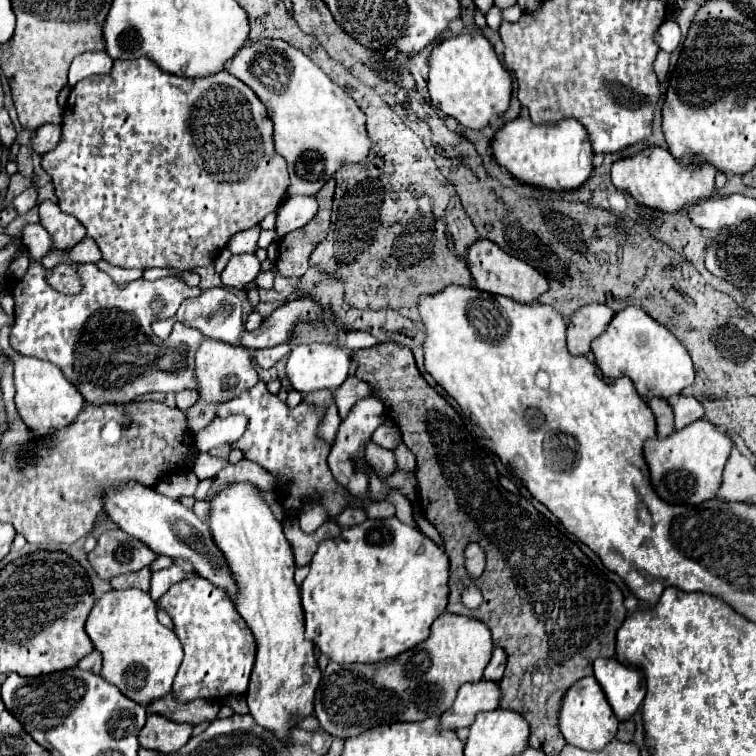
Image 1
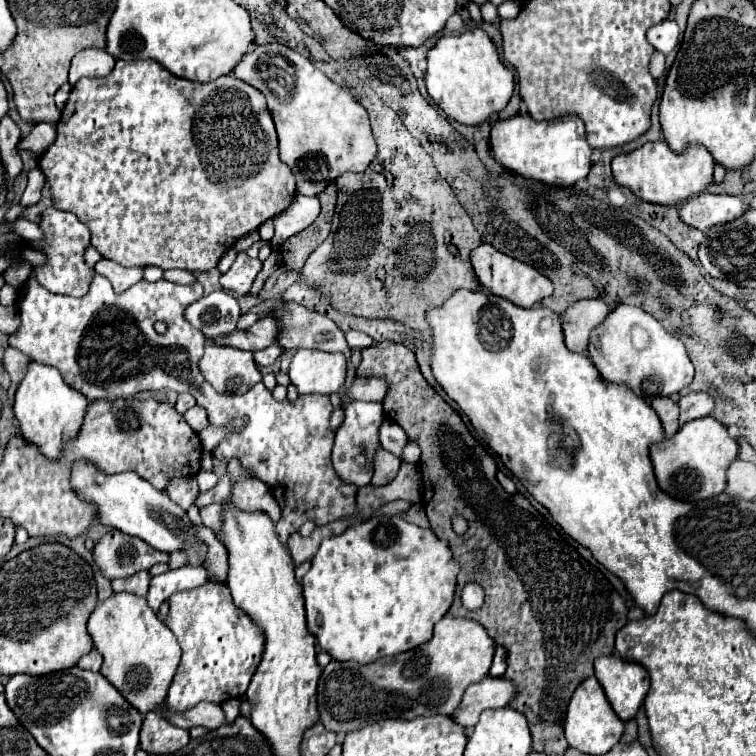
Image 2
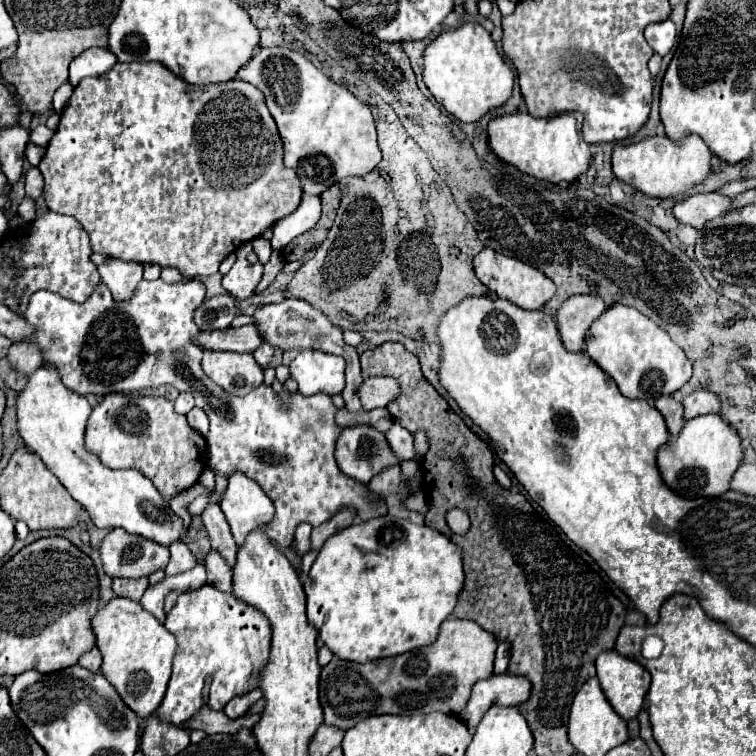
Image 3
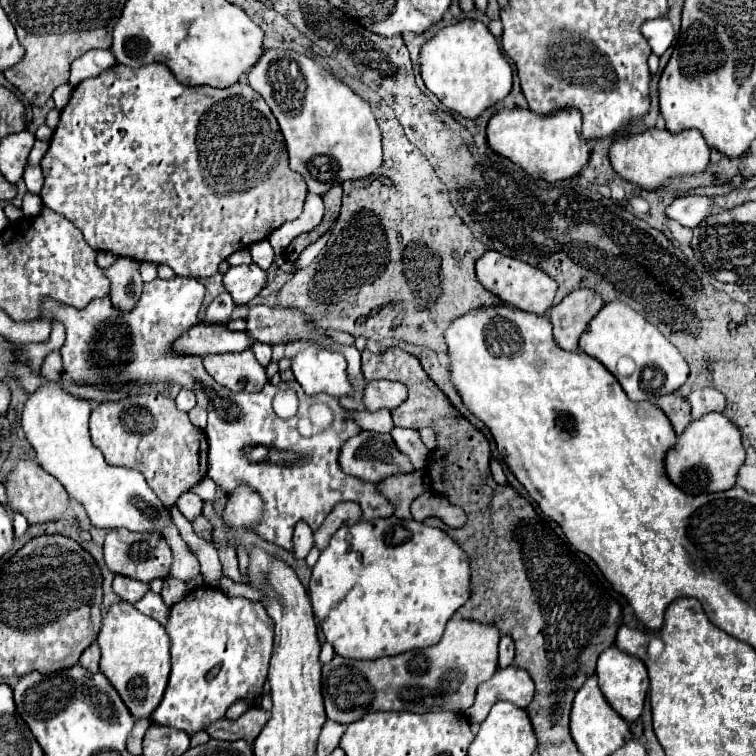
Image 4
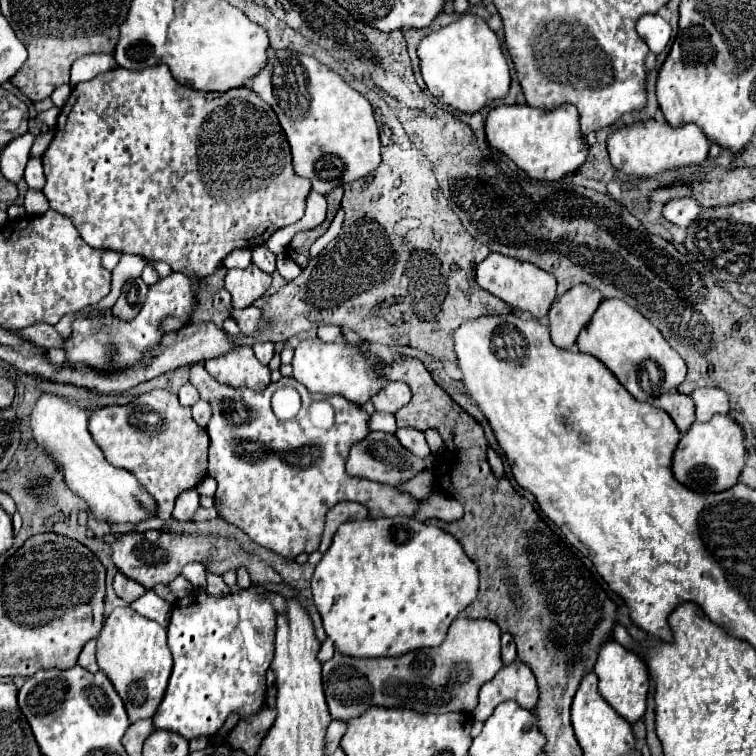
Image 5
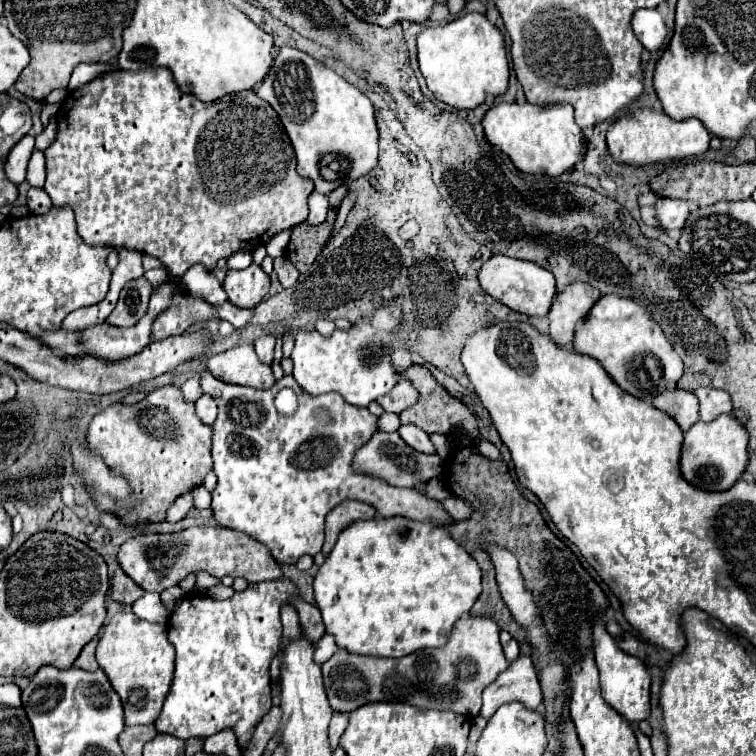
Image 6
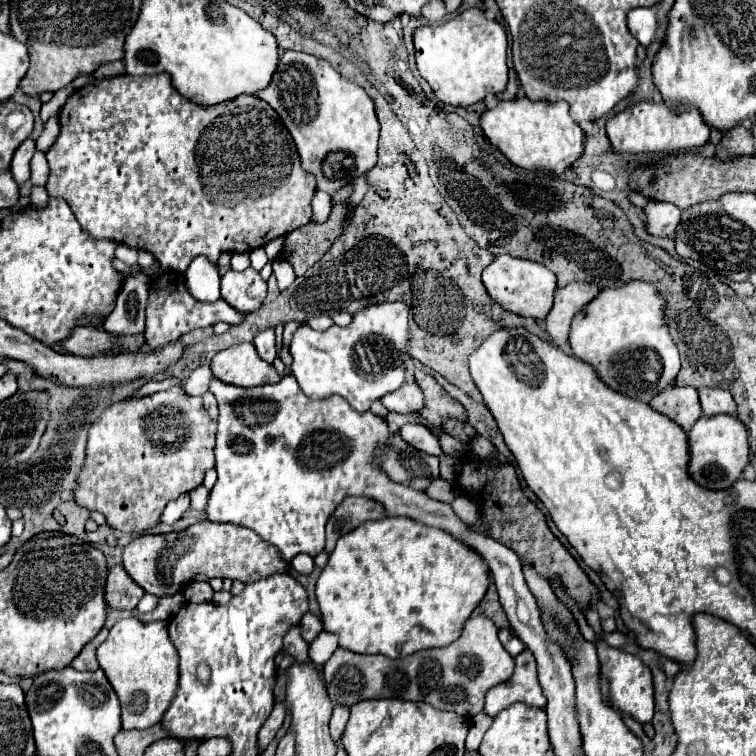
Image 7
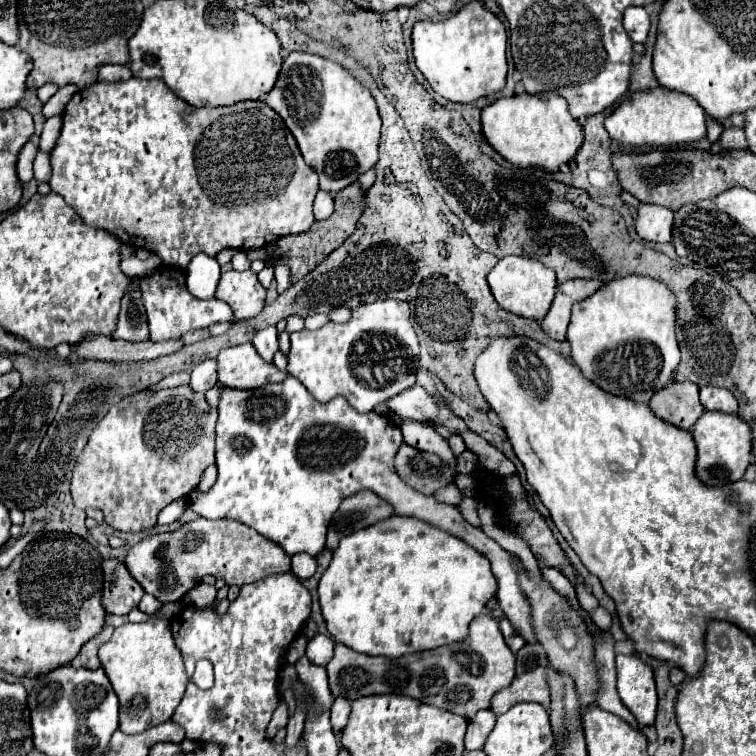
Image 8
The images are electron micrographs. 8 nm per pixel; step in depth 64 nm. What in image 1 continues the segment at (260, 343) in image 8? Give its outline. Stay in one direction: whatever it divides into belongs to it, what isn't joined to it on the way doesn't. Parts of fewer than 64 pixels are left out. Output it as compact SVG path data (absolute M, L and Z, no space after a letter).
M278 344L272 348L264 348L264 350L254 350L254 360L260 368L270 368L274 366L280 358L284 358L290 352L290 344Z

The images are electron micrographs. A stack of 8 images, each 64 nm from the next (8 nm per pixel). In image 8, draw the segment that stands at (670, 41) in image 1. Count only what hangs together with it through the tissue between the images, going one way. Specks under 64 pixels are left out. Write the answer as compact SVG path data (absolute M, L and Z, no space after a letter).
M632 6L624 12L624 30L632 38L632 42L646 42L648 30L650 30L650 16L646 8Z

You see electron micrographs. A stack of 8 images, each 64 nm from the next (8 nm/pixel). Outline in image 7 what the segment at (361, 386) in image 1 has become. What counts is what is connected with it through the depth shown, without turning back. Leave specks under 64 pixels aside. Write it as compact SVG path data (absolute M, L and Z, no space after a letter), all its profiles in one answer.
M410 378L402 388L386 394L382 398L382 404L390 412L412 414L412 412L420 412L420 408L424 408L424 394L422 394L418 382L414 378Z

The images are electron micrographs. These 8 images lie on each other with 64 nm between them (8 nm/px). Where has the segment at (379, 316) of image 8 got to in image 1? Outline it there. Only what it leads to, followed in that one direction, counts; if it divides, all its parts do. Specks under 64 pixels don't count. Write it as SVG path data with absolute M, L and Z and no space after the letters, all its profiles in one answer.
M332 344L292 346L286 374L294 390L308 394L314 390L336 390L346 378L350 356Z

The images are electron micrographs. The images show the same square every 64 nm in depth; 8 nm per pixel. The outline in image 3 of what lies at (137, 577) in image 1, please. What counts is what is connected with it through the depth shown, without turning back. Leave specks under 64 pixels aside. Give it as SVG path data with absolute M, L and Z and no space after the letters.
M114 578L114 592L116 592L116 596L124 596L124 598L130 598L130 600L138 602L146 588L148 588L148 578L136 578L136 580Z

